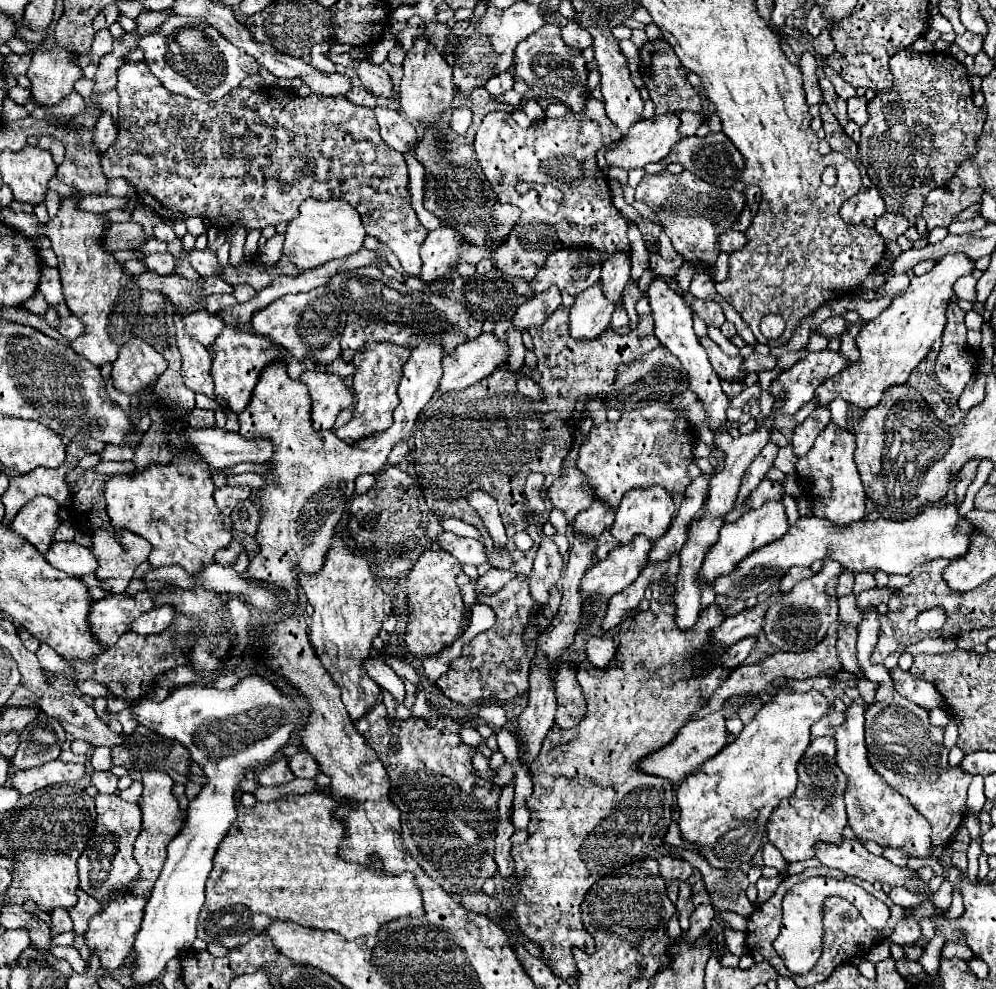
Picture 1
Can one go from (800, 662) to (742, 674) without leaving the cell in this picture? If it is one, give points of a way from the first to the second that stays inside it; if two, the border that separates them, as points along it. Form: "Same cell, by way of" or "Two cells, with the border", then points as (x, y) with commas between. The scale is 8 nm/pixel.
Same cell, by way of (771, 670)

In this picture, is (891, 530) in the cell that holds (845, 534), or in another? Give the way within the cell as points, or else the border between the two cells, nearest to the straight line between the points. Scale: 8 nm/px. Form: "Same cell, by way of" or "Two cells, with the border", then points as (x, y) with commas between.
Same cell, by way of (869, 542)

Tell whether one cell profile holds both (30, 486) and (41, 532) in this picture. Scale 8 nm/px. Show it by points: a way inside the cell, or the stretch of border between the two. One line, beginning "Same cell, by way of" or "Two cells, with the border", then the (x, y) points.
Two cells, with the border (10, 526), (17, 513), (21, 510), (21, 507), (35, 499), (35, 497), (41, 495), (52, 497), (52, 500), (55, 500), (60, 507)

